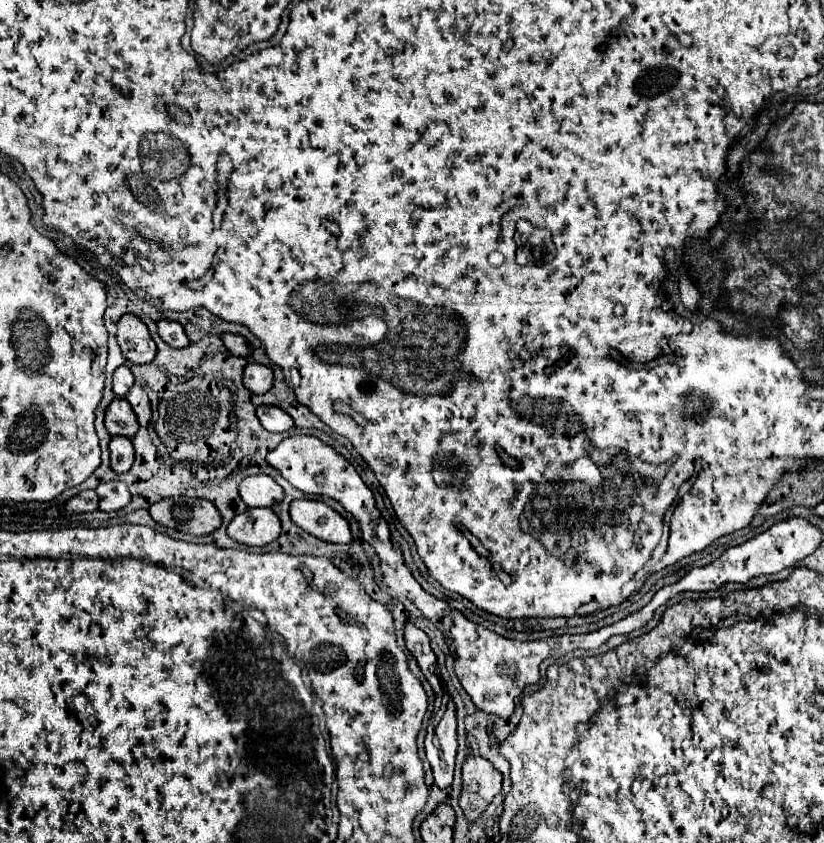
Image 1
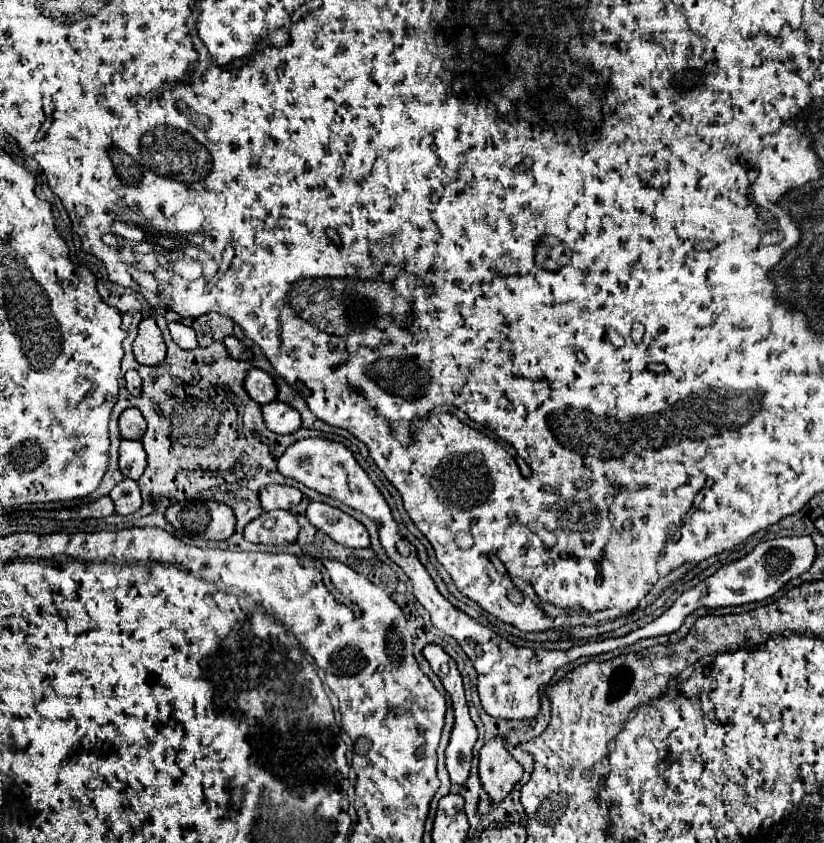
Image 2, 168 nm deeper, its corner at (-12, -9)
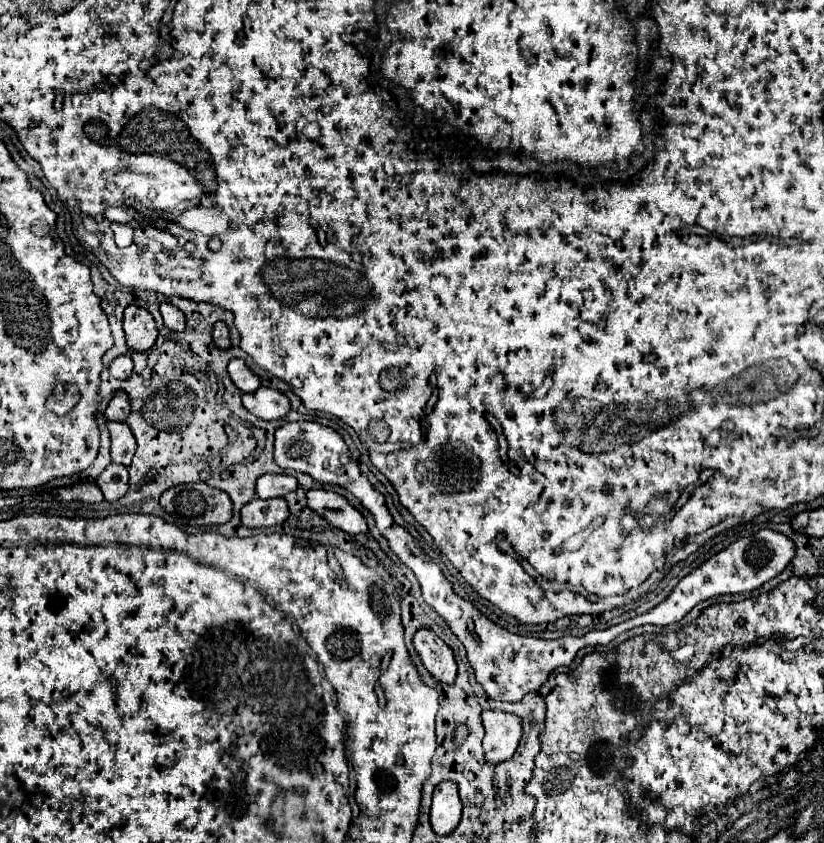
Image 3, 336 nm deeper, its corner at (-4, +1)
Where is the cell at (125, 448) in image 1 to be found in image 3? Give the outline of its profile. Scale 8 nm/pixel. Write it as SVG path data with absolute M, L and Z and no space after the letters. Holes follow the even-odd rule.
M107 422L111 434L111 458L113 462L129 466L135 456L135 436L125 422Z

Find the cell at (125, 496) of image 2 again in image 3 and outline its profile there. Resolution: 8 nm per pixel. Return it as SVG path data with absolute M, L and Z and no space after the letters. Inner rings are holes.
M111 462L101 472L101 476L97 478L97 486L101 488L105 500L109 500L109 502L119 500L127 492L127 482L129 482L127 468L121 466L121 464L117 464L117 462Z

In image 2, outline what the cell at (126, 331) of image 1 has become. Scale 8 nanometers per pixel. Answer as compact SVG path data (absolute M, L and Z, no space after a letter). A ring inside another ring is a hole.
M145 318L139 324L139 334L133 342L133 354L139 364L161 364L165 360L165 342L161 330L157 328L153 318Z

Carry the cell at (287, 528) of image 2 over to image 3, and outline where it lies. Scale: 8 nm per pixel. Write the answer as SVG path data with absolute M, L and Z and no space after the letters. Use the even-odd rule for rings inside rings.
M253 498L249 504L241 508L241 522L249 528L263 528L263 526L275 526L285 522L289 516L287 502L283 498Z

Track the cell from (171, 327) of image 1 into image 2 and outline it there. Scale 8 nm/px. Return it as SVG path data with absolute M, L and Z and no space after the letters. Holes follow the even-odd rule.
M171 322L169 324L169 332L173 336L173 342L177 346L181 346L183 350L193 350L197 348L197 340L195 340L195 334L193 330L189 330L189 326L183 326L181 322Z

